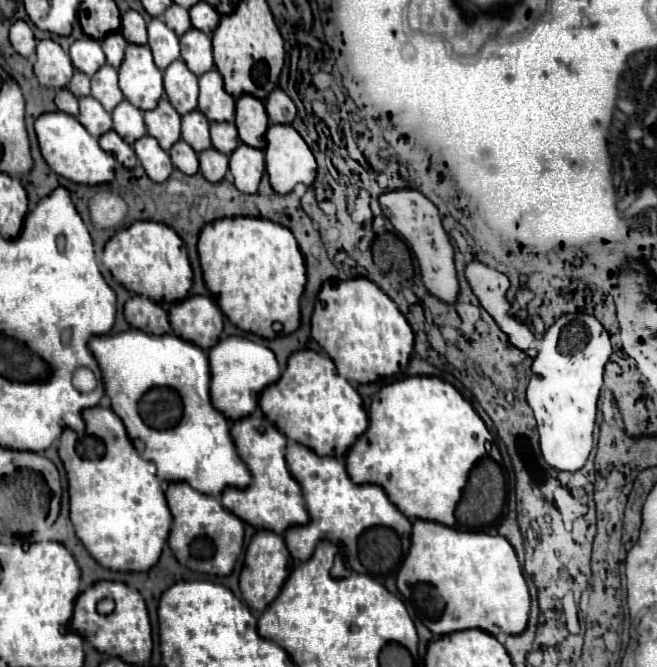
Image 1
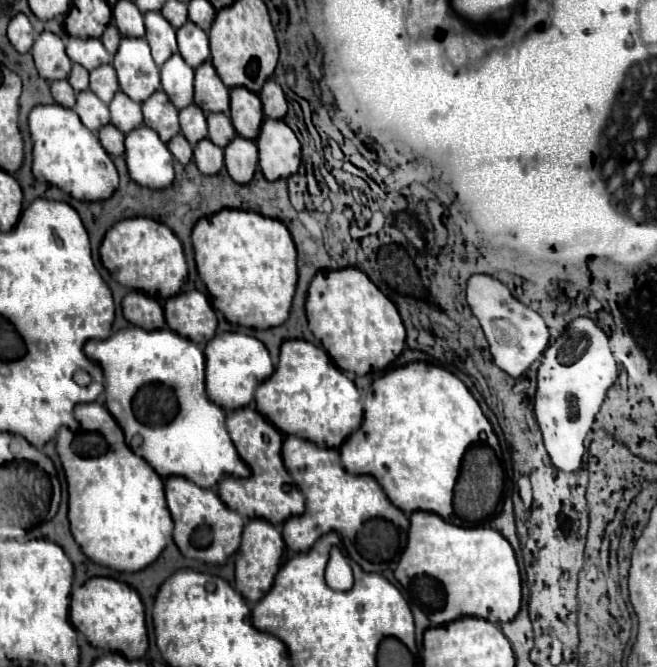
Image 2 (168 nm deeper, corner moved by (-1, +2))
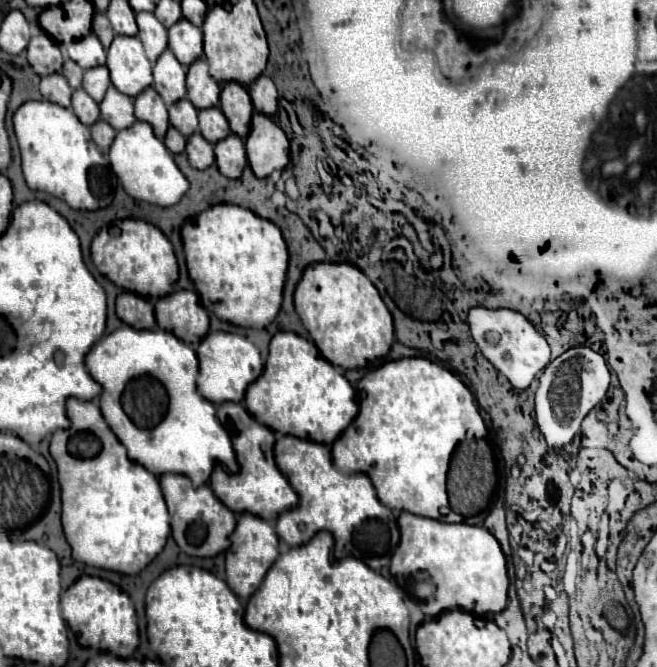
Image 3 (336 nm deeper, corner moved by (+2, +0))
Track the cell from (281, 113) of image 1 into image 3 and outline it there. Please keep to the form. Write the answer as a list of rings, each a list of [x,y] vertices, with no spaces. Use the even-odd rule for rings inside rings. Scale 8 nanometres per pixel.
[[[260,75],[260,79],[256,79],[256,83],[252,83],[252,87],[248,87],[248,93],[250,93],[254,109],[258,113],[264,113],[264,115],[274,115],[276,113],[278,91],[276,91],[276,85],[272,83],[270,77]]]

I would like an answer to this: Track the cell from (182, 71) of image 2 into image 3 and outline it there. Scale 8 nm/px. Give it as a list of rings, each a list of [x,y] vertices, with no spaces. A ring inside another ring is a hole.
[[[166,49],[154,65],[154,83],[152,83],[154,89],[162,95],[166,105],[174,105],[176,101],[186,97],[184,75],[186,75],[186,69],[178,63],[172,51]]]

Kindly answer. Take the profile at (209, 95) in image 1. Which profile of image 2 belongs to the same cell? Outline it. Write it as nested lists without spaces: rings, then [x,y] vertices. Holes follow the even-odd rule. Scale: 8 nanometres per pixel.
[[[211,61],[195,69],[195,105],[205,113],[229,113],[229,89],[219,81]]]

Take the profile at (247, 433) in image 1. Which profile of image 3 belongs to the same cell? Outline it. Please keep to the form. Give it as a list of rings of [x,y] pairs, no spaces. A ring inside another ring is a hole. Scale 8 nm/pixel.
[[[222,403],[218,407],[218,419],[232,439],[240,471],[236,475],[228,475],[226,471],[212,473],[210,487],[216,493],[216,497],[236,515],[252,513],[252,515],[262,517],[264,521],[276,521],[276,517],[282,511],[296,507],[298,495],[292,491],[290,483],[280,473],[280,469],[276,467],[276,461],[274,461],[274,443],[276,443],[274,433],[268,427],[264,427],[262,423],[258,423],[248,413],[244,403]]]

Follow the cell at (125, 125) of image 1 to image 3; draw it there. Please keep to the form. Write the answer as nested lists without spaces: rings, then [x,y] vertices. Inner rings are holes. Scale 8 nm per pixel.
[[[110,85],[108,91],[106,91],[104,101],[100,103],[100,117],[108,125],[112,125],[116,131],[126,129],[136,121],[136,117],[134,117],[134,101],[128,95],[116,91]]]

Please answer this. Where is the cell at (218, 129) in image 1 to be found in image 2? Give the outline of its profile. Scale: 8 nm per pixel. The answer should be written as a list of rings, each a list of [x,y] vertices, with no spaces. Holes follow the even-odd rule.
[[[209,113],[207,115],[207,125],[209,125],[209,141],[213,141],[219,147],[225,147],[237,133],[235,127],[231,125],[231,119],[225,113]]]

